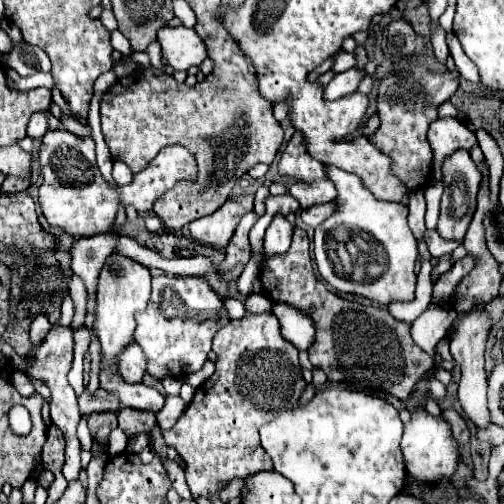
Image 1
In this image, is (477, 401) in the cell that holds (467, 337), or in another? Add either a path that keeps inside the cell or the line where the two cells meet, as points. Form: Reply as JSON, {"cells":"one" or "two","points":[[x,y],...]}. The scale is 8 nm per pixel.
{"cells":"one","points":[[469,369]]}

